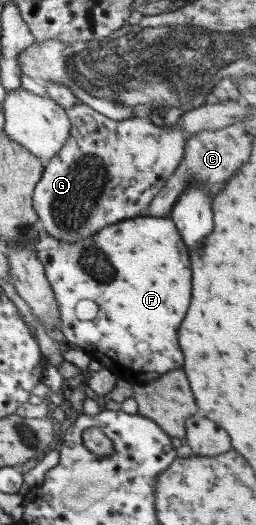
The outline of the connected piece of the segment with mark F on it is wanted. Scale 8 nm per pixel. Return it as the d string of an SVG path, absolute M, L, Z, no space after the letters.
M147 214L104 226L92 235L76 240L75 243L53 238L45 230L39 231L33 245L33 251L37 260L42 264L46 281L51 287L52 297L58 308L59 328L57 330L62 332L69 346L82 349L91 360L99 362L103 369L112 372L117 380L124 380L131 385L143 385L161 376L161 374L169 372L169 370L181 368L181 364L183 364L175 334L177 334L177 326L179 326L179 322L187 310L187 304L189 304L189 260L187 260L187 248L181 242L175 228L176 226L170 217L154 217Z

